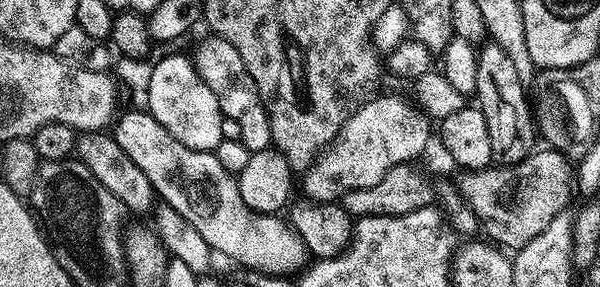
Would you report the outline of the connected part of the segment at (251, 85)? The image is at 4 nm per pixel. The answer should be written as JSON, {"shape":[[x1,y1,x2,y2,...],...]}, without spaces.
{"shape":[[208,37,197,47,197,52,192,52,191,58,197,68,199,77,215,93,215,101,219,101,219,109,224,118,236,121,239,125,241,143,252,153,262,151,271,146,271,125,269,115,265,112,263,101,259,97,259,89,255,89,255,81,251,81,251,73,247,73,247,65,243,65,243,57,235,53,235,45,225,39]]}

